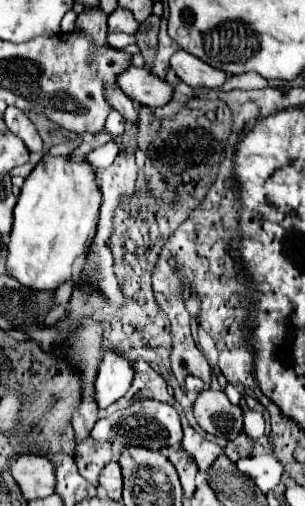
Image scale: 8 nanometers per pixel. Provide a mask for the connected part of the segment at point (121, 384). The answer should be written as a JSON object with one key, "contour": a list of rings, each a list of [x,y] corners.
{"contour":[[[106,352],[96,378],[96,402],[100,410],[108,408],[112,402],[122,398],[128,392],[132,380],[134,368],[130,360],[120,352]]]}

